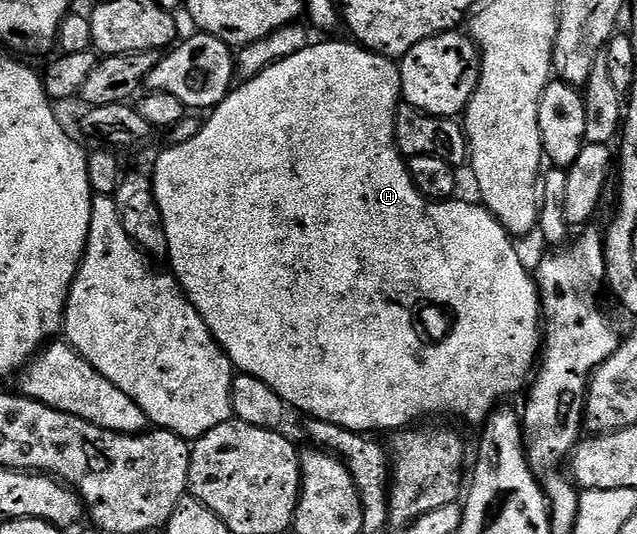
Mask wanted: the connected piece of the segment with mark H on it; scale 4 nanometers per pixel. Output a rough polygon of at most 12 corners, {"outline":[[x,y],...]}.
{"outline":[[313,42],[161,151],[237,373],[361,434],[483,425],[542,352],[400,69]]}

